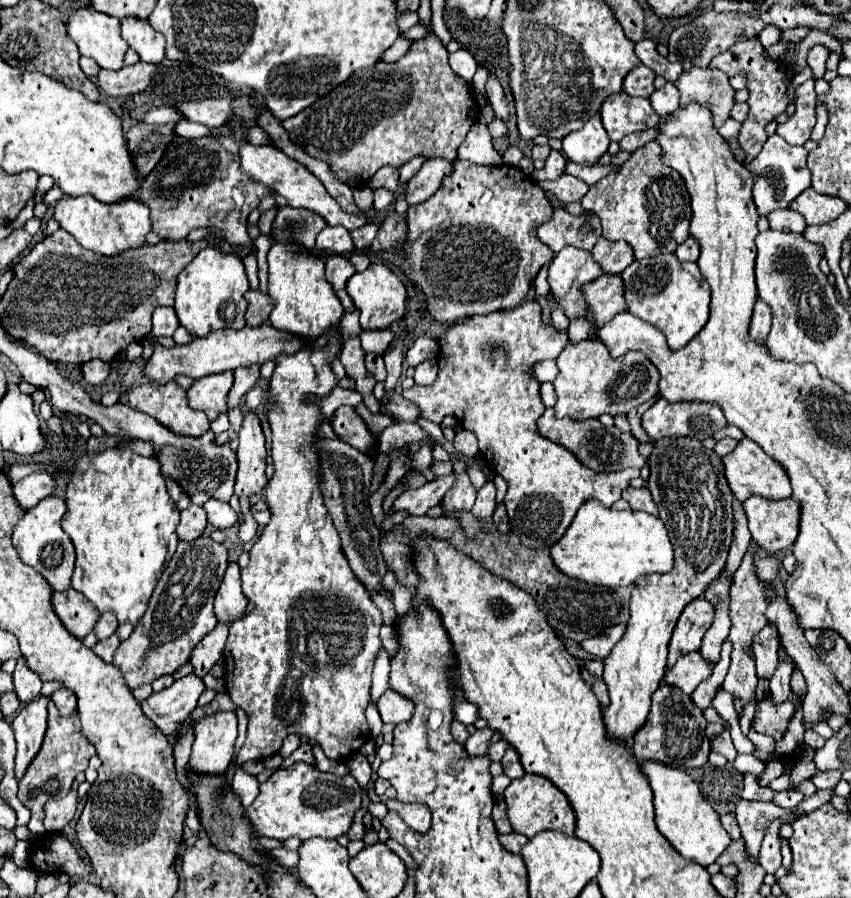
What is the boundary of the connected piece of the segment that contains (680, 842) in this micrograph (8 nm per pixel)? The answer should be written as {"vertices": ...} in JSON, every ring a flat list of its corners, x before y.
{"vertices":[[644,762,642,772,650,782,654,792,654,810,656,810,656,826,660,834,678,850,684,858,708,866,716,862,716,858,728,848,730,836,720,824,720,816,714,808,702,798,698,784,680,768,670,768,660,762]]}

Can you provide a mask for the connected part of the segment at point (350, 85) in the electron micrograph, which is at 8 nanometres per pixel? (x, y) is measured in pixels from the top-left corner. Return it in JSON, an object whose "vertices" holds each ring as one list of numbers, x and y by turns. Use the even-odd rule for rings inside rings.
{"vertices":[[428,34,412,42,410,50,398,62,378,62,372,68,354,72,352,78,348,78,324,98,316,100,304,112,284,120,282,126,292,132,292,138,296,138,296,144,300,144,306,154,326,160,340,182,348,186,360,186,362,182,366,184,382,166,398,168,414,156,424,156,426,160,456,160,458,146,466,140,470,126,478,120,478,114,480,106,474,102,470,86,452,72,448,64,448,52,438,36]]}

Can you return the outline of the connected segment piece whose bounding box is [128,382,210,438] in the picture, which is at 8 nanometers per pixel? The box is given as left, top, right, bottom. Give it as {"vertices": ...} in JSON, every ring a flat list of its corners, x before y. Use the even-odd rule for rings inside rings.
{"vertices":[[146,382,146,384,140,384,136,388,130,390,128,394,130,398,130,406,138,412,146,412,148,416,156,418,162,426,166,426,168,430,172,430,174,434,178,436,192,436,192,438,198,438,202,436,204,432,210,430,210,420,204,416,204,412,196,412,188,406,188,400,186,400,186,390,180,388,176,382,168,382,168,384,156,384,156,382]]}

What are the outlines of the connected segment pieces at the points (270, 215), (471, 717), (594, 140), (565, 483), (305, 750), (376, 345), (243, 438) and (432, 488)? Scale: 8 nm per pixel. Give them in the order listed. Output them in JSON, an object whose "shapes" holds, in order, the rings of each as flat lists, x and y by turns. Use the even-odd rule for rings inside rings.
{"shapes":[[[276,208,272,210,266,210,260,214,260,220,258,220,258,228,262,234,270,234,270,228,272,228,272,222,274,222,274,216,276,216]],[[456,702,452,706,452,712,454,712,454,718,458,722,462,722,464,726,470,726,476,718,478,718,478,712,476,712,476,706,472,706,470,702]],[[592,116,582,130,570,132,566,138,562,138,562,150,568,156,568,160,582,164,582,166,594,166,598,164,600,156,608,152,608,134,604,132,600,116]],[[530,300,514,310,500,310,486,316,470,316,462,322,452,324,438,338,440,372,436,376,436,384,414,384,412,388,402,390,402,396,406,400,412,400,420,408,422,418,440,424,444,414,452,414,462,428,476,434,480,454,484,456,486,464,508,482,508,494,504,498,504,504,508,510,512,532,516,532,520,536,520,542,530,548,546,548,558,542,582,502,596,498,604,506,612,506,616,500,620,500,620,494,624,488,628,488,630,480,640,474,638,470,622,470,616,474,592,472,590,468,580,464,576,456,572,456,566,448,538,434,538,418,544,414,544,404,540,400,540,382,534,378,532,366,546,358,556,360,556,356,564,350,568,342,566,332,554,330,552,324,544,326,540,316,540,304,536,300]],[[304,743,297,750,295,750,289,757,283,760,282,768,287,768,295,762,304,761,305,763,315,766,315,758,312,752,311,745]],[[374,330,374,332,362,332,360,340,362,340,362,350,364,352,374,352,374,354,382,354,386,350,386,346,390,344,390,330]],[[254,412,244,416,244,424,238,434,240,446,236,452,238,458,238,474,234,492,238,496,246,494,262,494,266,488,266,448,264,448,264,434,260,428,260,420]],[[448,474,448,476,436,478,434,482,426,482,418,490,406,490,404,494,400,494,394,500,394,504,392,504,388,514,406,510,412,516,424,516,428,508,440,504,440,500,444,498,444,494,450,490,452,484,454,484,454,474]]]}

